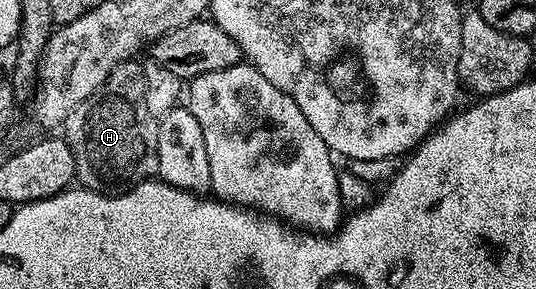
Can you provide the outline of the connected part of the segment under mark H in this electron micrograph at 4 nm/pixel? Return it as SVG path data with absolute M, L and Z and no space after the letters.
M131 59L117 65L108 79L94 92L88 95L66 116L64 136L68 147L72 147L74 156L74 176L77 184L93 193L117 195L127 189L133 189L142 181L149 181L158 172L158 121L148 111L148 102L144 99L144 71L137 60Z

